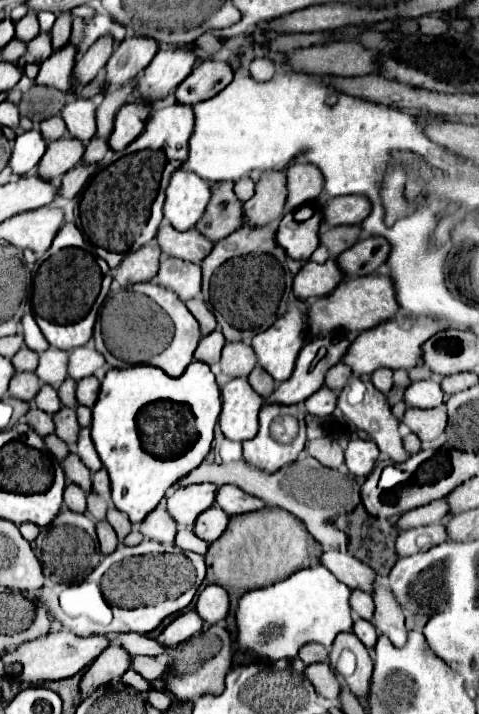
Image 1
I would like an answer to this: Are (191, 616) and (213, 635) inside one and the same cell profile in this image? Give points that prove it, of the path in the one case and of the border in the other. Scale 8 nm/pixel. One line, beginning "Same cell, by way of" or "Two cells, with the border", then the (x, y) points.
Two cells, with the border (171, 651), (174, 647), (198, 634), (205, 624)

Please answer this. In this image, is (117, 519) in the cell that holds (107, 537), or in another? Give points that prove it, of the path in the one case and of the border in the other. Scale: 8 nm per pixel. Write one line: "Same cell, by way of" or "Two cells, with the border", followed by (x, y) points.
Two cells, with the border (106, 519), (107, 522), (109, 522), (109, 524), (111, 524), (111, 526), (113, 527), (113, 530), (115, 530), (115, 532), (117, 533), (118, 543)

